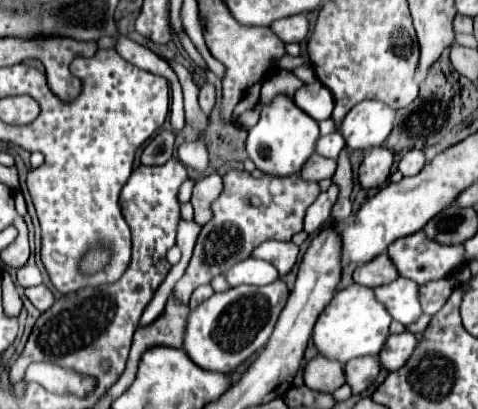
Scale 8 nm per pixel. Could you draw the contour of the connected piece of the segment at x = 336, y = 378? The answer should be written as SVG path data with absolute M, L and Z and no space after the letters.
M316 355L308 365L306 365L306 387L310 387L312 391L320 391L320 393L332 393L334 389L338 389L340 385L346 383L344 375L342 375L342 363L338 361L330 361L322 355Z

